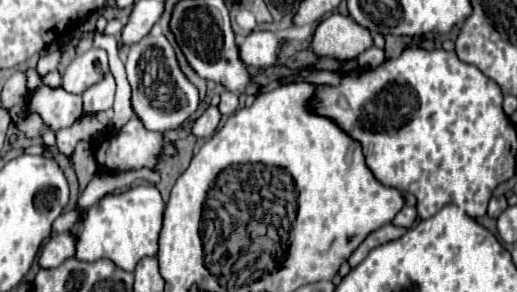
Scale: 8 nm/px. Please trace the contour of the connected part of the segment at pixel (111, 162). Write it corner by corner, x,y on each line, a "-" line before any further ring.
132,117
118,135
104,139
96,147
100,169
120,169
122,173
142,167
156,167
156,155
172,155
172,143
162,139
162,133
144,129
138,117

